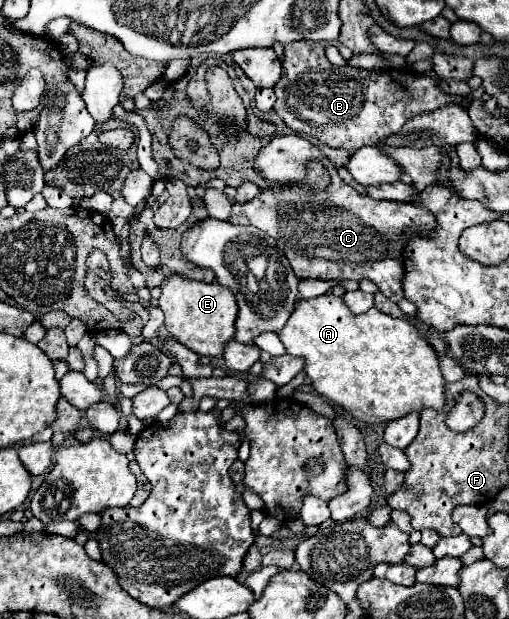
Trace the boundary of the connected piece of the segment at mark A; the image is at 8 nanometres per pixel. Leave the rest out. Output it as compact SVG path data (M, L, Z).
M323 294L319 298L299 300L277 336L283 342L287 354L305 358L305 374L311 378L313 390L339 406L343 412L351 414L355 420L365 424L391 422L413 410L441 410L445 406L445 382L441 380L437 354L407 320L391 318L377 308L371 308L365 314L353 314L339 296Z

